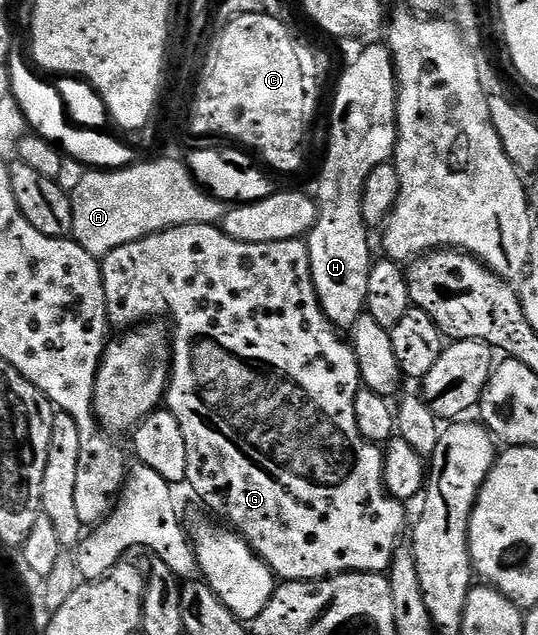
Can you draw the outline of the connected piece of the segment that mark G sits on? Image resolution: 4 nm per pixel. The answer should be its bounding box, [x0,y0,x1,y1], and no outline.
[101,224,407,582]

